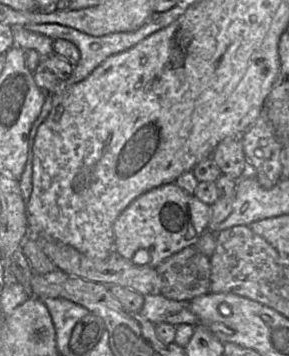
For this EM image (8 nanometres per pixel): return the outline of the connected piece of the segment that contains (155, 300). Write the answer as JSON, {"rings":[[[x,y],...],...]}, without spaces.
{"rings":[[[161,294],[145,295],[139,315],[154,325],[169,323],[174,326],[180,324],[197,326],[199,324],[198,317],[190,311],[189,301],[174,301]]]}

